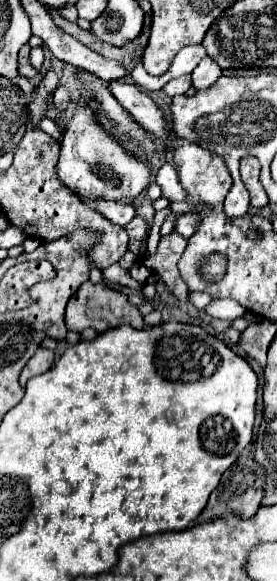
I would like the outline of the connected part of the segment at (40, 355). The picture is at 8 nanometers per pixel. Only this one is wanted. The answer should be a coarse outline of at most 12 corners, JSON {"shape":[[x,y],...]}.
{"shape":[[39,347],[21,373],[21,387],[53,365],[53,351]]}

